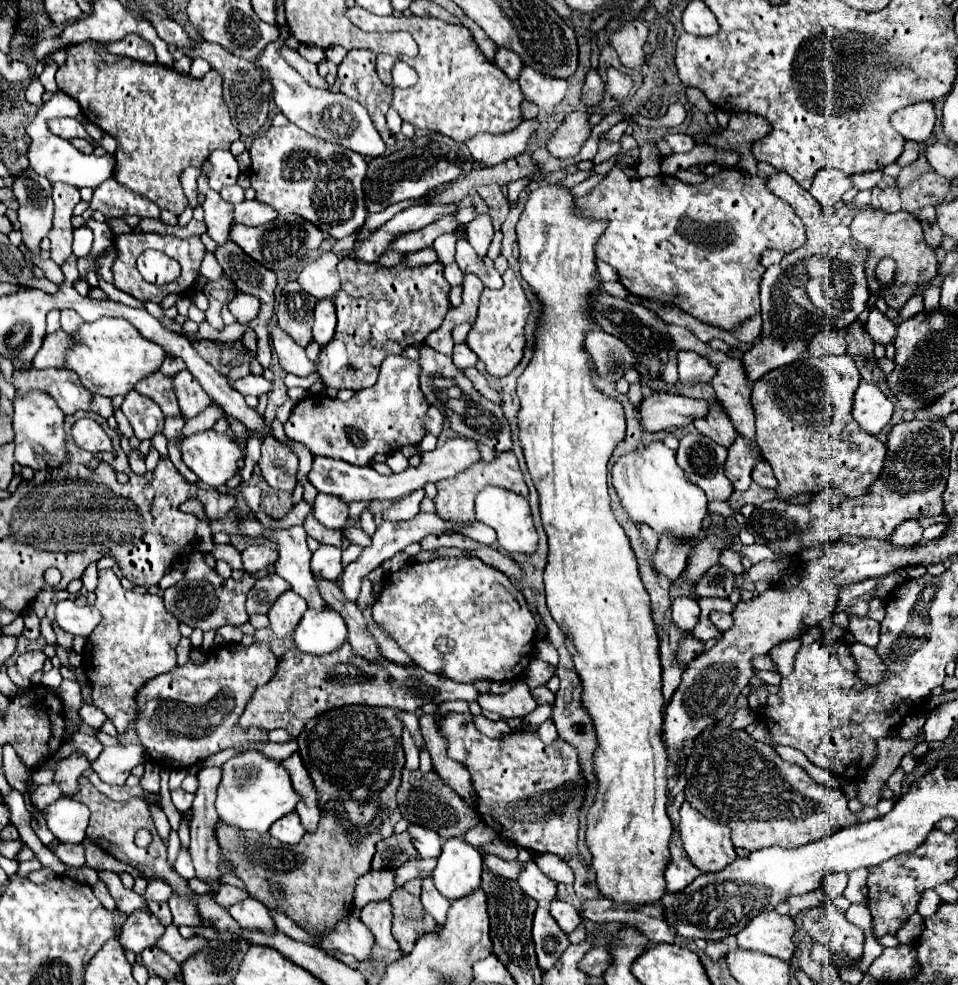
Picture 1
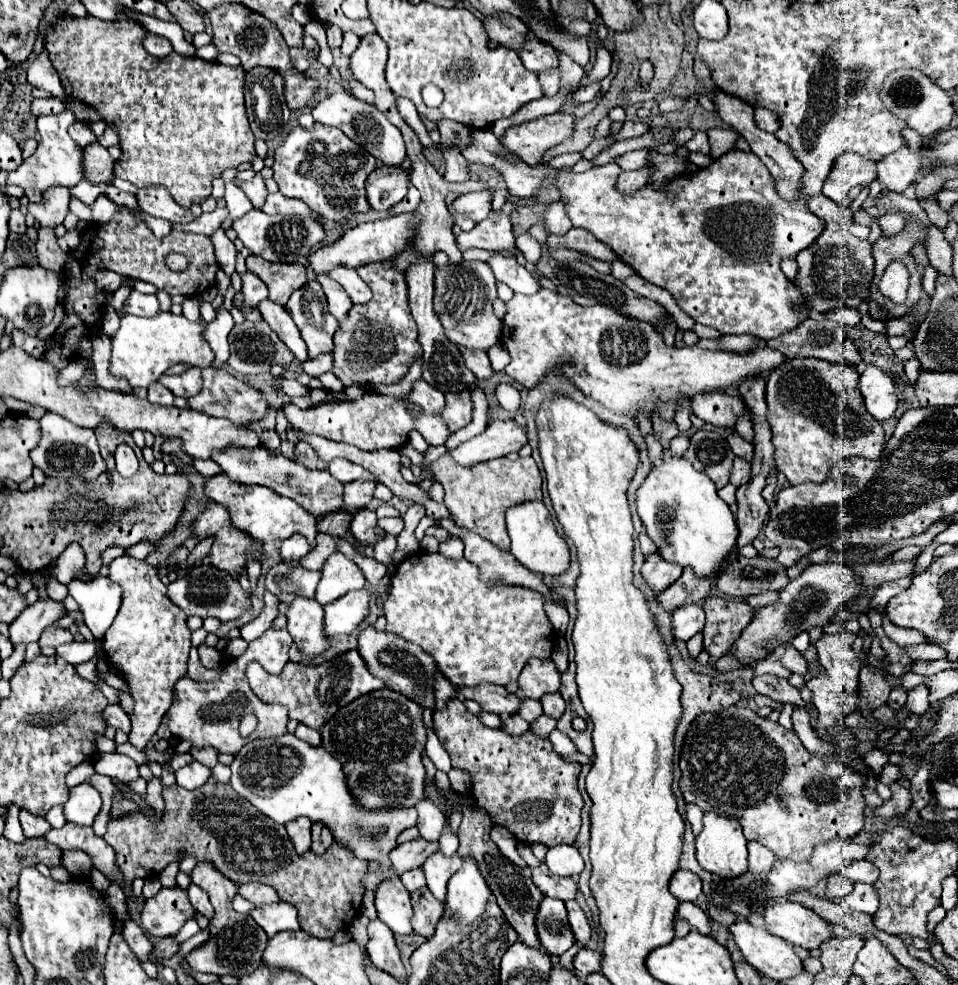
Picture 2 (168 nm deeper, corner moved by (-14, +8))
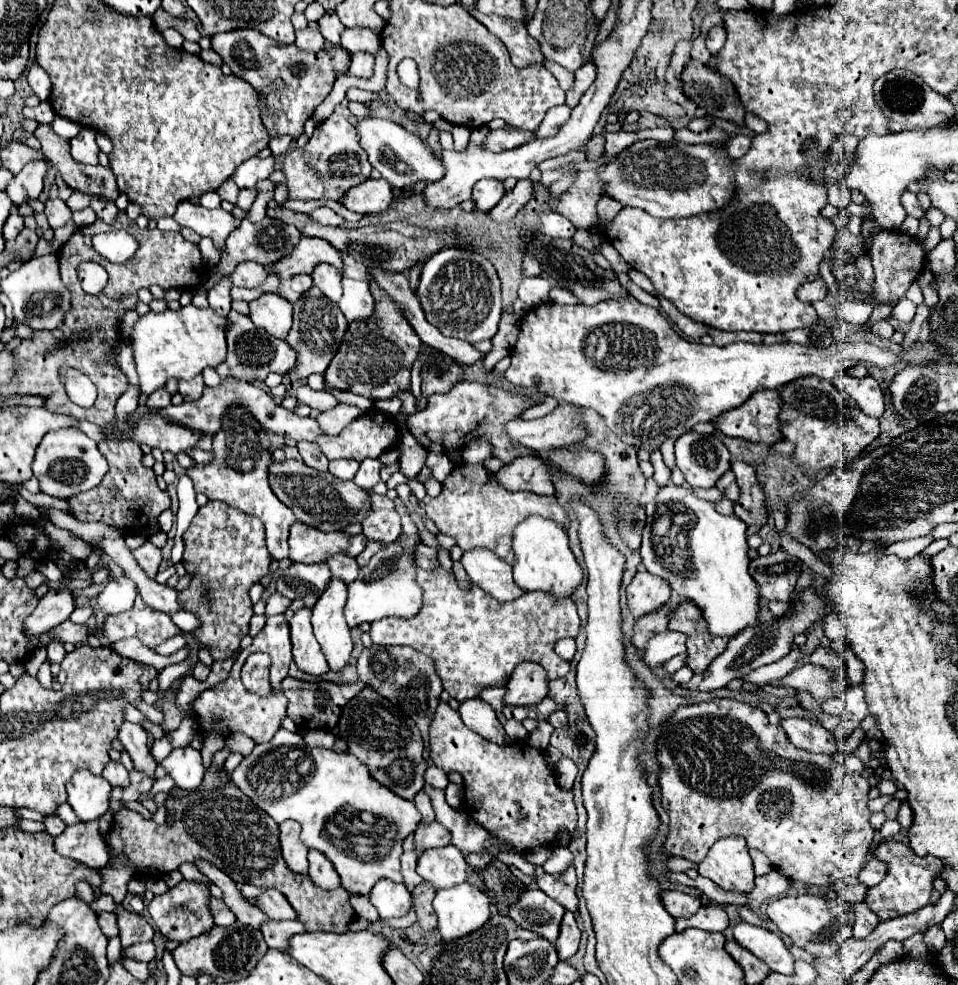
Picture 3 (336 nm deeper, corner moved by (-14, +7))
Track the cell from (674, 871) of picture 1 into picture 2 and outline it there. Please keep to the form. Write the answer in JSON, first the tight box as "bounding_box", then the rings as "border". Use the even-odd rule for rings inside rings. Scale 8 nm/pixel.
{"bounding_box":[671,870,701,902],"border":[[[677,870],[671,878],[671,894],[679,902],[695,902],[701,896],[701,880],[693,872]]]}

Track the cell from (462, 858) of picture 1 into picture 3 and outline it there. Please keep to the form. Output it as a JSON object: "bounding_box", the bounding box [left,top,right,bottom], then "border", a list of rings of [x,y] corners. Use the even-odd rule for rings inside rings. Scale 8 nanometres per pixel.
{"bounding_box":[433,883,491,939],"border":[[[471,883],[439,889],[433,899],[443,939],[457,939],[479,929],[491,915],[489,897]]]}

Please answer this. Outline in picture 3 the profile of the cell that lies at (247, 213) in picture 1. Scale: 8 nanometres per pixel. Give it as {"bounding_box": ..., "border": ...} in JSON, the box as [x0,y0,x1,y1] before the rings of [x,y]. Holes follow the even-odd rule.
{"bounding_box":[307,207,343,225],"border":[[[317,207],[317,209],[313,209],[307,215],[311,219],[315,219],[317,223],[321,223],[321,225],[341,225],[343,223],[343,219],[333,209],[329,209],[329,207]]]}

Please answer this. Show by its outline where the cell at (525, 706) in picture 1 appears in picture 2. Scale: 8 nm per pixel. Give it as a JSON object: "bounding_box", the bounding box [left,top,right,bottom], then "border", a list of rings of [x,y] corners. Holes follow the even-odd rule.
{"bounding_box":[519,698,543,722],"border":[[[523,698],[523,708],[519,710],[519,714],[523,716],[523,719],[527,720],[527,722],[535,722],[535,718],[539,718],[541,712],[543,710],[541,710],[541,704],[537,700]]]}

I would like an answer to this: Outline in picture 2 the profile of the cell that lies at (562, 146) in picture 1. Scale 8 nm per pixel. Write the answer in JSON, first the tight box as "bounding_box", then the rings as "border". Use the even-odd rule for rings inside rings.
{"bounding_box":[499,114,573,166],"border":[[[549,114],[531,122],[523,122],[505,130],[499,144],[511,154],[523,158],[527,164],[535,166],[541,162],[543,154],[563,142],[573,132],[573,118],[569,114]]]}

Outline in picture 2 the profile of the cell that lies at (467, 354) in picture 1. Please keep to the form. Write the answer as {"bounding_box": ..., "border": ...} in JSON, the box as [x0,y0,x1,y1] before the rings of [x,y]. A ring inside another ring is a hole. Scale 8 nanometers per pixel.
{"bounding_box":[433,260,503,348],"border":[[[461,260],[459,264],[451,262],[443,268],[439,268],[435,272],[435,298],[433,298],[433,308],[435,308],[435,314],[439,316],[441,324],[443,324],[443,330],[445,330],[445,336],[453,342],[453,344],[463,344],[467,348],[491,348],[493,344],[499,342],[499,336],[501,336],[501,328],[503,328],[503,322],[493,314],[493,300],[497,300],[497,280],[493,276],[493,270],[489,268],[489,264],[481,262],[481,260]]]}

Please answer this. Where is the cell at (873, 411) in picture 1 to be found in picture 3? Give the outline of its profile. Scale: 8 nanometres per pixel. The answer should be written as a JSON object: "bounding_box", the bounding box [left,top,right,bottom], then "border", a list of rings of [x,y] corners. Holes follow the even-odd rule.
{"bounding_box":[833,373,885,417],"border":[[[839,373],[833,381],[843,393],[847,393],[847,397],[857,401],[865,415],[881,417],[885,413],[885,393],[881,391],[879,381],[875,377],[867,375],[857,379],[847,373]]]}

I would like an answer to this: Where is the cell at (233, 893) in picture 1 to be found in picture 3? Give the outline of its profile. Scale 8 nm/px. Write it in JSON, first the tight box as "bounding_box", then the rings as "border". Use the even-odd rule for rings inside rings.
{"bounding_box":[257,889,295,919],"border":[[[265,889],[257,899],[257,907],[267,913],[269,919],[295,919],[295,911],[285,899],[285,895],[277,889]]]}

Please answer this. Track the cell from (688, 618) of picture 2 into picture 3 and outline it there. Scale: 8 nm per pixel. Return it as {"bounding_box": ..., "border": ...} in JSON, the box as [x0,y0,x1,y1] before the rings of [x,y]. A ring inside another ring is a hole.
{"bounding_box":[645,631,687,667],"border":[[[679,631],[659,633],[659,635],[651,637],[651,641],[647,641],[645,661],[653,667],[657,663],[663,663],[663,661],[679,655],[679,653],[685,653],[687,651],[685,641],[687,641],[685,633],[679,633]]]}

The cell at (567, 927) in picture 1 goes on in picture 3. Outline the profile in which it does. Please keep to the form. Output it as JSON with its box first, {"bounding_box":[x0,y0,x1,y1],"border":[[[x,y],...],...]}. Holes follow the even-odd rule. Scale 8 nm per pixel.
{"bounding_box":[557,913,581,961],"border":[[[565,913],[563,917],[563,923],[561,923],[561,935],[557,939],[557,953],[559,953],[559,959],[565,961],[569,957],[573,957],[579,949],[579,943],[581,943],[581,931],[575,923],[575,917],[573,913]]]}

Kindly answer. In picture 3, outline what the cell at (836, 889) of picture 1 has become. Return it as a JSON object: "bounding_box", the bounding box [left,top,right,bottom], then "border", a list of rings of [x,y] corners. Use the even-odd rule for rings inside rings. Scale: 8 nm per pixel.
{"bounding_box":[857,859,887,887],"border":[[[869,859],[869,861],[863,865],[863,869],[859,871],[857,879],[859,879],[863,885],[873,887],[873,885],[879,885],[879,883],[885,879],[885,875],[887,875],[887,867],[885,867],[881,861],[877,861],[877,859]]]}

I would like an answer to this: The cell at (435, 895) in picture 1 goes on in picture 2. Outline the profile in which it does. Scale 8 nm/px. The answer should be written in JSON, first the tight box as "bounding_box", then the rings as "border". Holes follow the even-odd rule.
{"bounding_box":[423,852,463,902],"border":[[[441,852],[431,854],[425,864],[423,864],[423,872],[427,878],[427,888],[433,892],[435,898],[439,898],[443,902],[443,896],[447,892],[447,882],[449,878],[461,868],[463,860],[459,854],[453,856],[445,856]]]}

